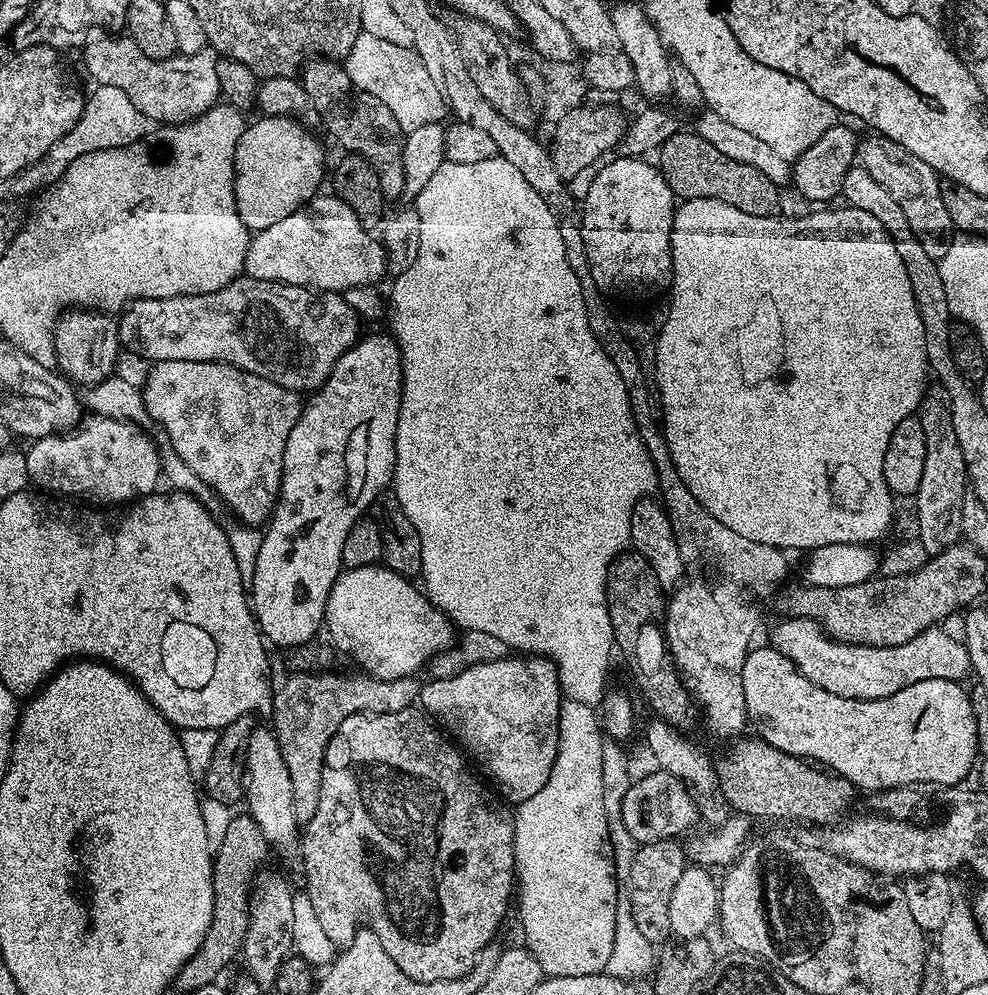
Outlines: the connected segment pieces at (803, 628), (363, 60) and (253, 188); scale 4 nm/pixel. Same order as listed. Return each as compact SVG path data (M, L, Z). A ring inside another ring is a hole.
M801 616L784 618L781 624L772 628L771 647L790 658L794 666L814 686L822 686L838 698L851 700L885 700L914 682L927 680L963 681L969 675L972 663L964 642L954 642L943 627L927 628L922 634L902 642L898 646L879 648L869 644L847 644L833 640L820 625Z
M360 31L354 46L348 51L343 65L346 74L350 74L350 82L354 82L354 86L361 88L366 94L374 94L374 98L378 98L378 102L383 102L390 109L390 114L394 114L394 118L398 118L398 126L405 134L427 123L439 124L444 120L446 105L442 94L438 90L438 86L434 86L434 78L430 78L426 66L422 66L422 58L416 53L415 48L408 44L395 45L376 35Z
M261 115L247 125L238 138L238 146L234 150L234 202L238 206L238 218L247 226L249 233L255 234L266 230L266 226L274 226L274 222L282 222L282 218L290 218L294 210L315 198L321 191L320 183L325 183L324 148L316 141L311 127L291 116Z

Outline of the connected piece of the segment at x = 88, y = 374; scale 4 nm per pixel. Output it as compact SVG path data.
M68 310L56 321L55 367L73 385L91 386L113 375L120 352L120 326L111 315L95 310Z

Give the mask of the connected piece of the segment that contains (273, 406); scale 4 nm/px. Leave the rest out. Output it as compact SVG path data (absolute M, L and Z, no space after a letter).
M157 360L151 365L148 372L148 381L142 384L146 410L152 419L166 434L173 444L177 456L186 462L187 466L204 483L205 489L213 490L220 495L220 500L241 520L244 526L267 525L280 495L280 483L282 482L282 470L284 469L284 455L286 454L286 438L290 438L290 430L294 430L294 422L298 422L302 407L302 396L299 392L293 392L291 388L283 388L258 374L243 372L233 364L221 364L219 360Z

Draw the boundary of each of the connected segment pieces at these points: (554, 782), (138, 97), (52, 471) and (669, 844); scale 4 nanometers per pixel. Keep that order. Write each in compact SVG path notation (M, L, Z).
M564 730L564 736L558 736L558 754L554 758L554 766L550 770L550 778L546 778L546 786L542 786L542 790L538 790L538 794L534 794L534 798L526 798L514 812L514 854L516 855L516 880L518 881L518 900L520 896L520 924L524 927L524 940L529 952L532 952L538 962L542 966L545 977L550 976L589 976L590 974L598 974L605 971L610 962L610 950L614 950L614 926L616 925L616 878L615 863L612 861L612 850L610 834L608 833L608 822L606 809L603 805L602 790L602 746L605 742L605 736L582 736L582 732L568 732Z
M100 34L97 40L89 39L88 45L84 48L84 68L96 79L97 85L118 86L138 106L138 110L150 122L161 120L164 126L175 126L186 124L189 120L196 120L198 117L209 112L221 99L221 90L218 80L218 53L216 49L207 47L198 50L198 54L181 56L179 54L166 58L165 60L155 60L146 58L142 50L124 34Z
M91 419L71 432L35 439L25 453L29 481L56 492L52 494L57 497L73 496L100 504L92 506L124 506L141 496L153 495L162 484L155 439L128 420Z
M674 839L641 844L638 854L635 855L634 867L631 869L631 905L634 922L637 923L638 930L642 930L642 935L654 946L663 945L663 940L672 936L670 897L673 896L674 886L677 885L678 878L682 878L686 867L686 848L680 843L679 839Z

